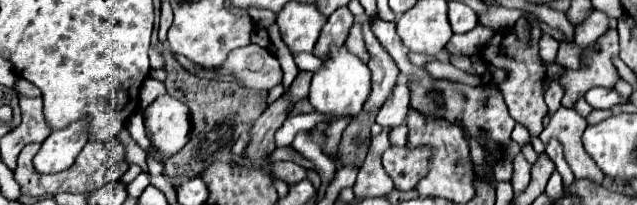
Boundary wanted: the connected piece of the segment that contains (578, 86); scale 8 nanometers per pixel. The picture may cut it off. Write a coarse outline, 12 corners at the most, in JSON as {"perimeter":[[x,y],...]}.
{"perimeter":[[608,29],[586,47],[578,69],[564,69],[564,107],[592,87],[612,89],[618,31]]}

